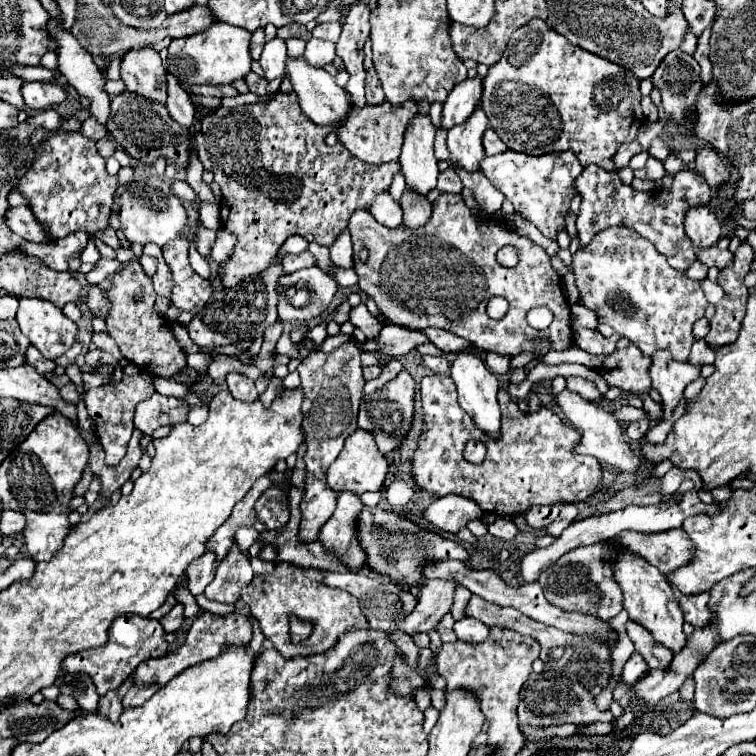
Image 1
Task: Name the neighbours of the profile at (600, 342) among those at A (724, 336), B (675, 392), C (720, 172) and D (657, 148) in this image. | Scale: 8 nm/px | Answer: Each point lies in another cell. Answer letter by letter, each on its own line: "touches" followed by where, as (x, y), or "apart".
A: apart
B: apart
C: apart
D: apart

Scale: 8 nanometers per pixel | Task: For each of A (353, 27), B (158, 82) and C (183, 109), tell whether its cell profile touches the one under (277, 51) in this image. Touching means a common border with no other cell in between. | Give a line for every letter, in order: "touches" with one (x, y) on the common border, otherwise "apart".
A: apart
B: apart
C: apart

